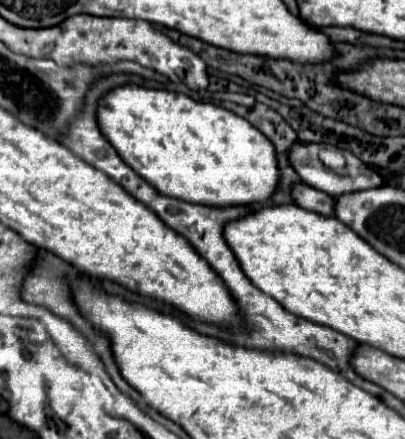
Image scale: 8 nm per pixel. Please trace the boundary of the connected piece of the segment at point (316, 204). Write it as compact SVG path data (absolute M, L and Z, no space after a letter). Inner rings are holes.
M298 184L294 186L292 194L300 208L322 214L322 216L334 216L334 198L328 196L326 192L320 192L306 184Z

